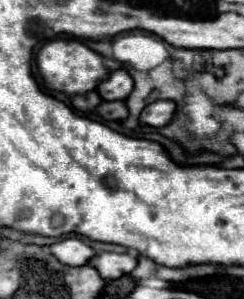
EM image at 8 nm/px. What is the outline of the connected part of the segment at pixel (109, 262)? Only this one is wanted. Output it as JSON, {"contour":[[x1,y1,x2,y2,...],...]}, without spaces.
{"contour":[[102,253,102,255,94,257,88,265,98,269,98,273,104,279,120,279,122,275,128,275,128,273,132,273,136,269,138,255,134,255,134,253,124,253,124,255]]}

